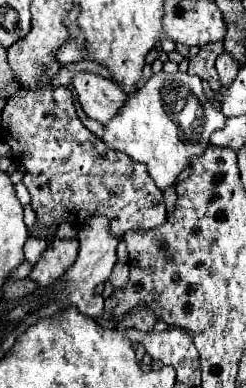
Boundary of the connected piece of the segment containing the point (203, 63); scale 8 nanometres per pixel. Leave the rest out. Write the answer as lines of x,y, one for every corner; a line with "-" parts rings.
213,42
199,48
197,56
189,56
189,70
191,74
201,76
201,80
207,80
211,88
215,88
215,60
223,52
221,42

